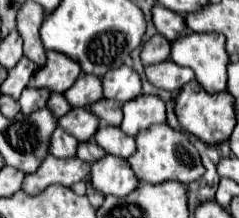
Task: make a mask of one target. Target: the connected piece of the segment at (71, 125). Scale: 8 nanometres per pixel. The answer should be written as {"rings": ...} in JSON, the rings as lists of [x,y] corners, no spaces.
{"rings":[[[86,107],[72,109],[64,117],[60,117],[60,127],[74,135],[78,141],[90,141],[98,131],[98,125],[98,117],[94,117],[94,113],[90,113]]]}

